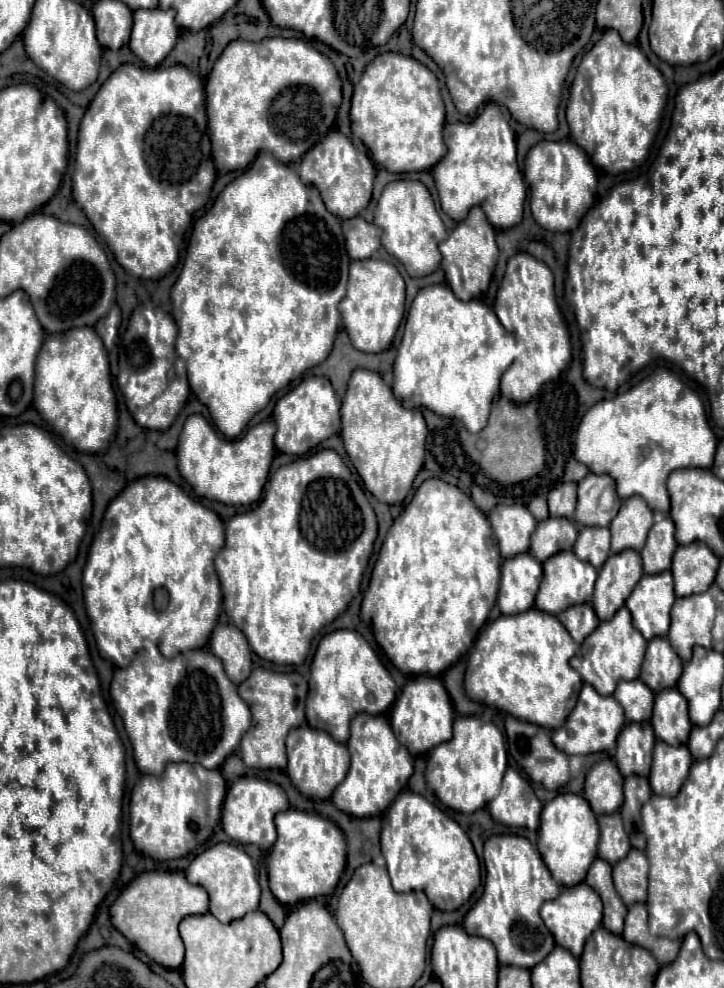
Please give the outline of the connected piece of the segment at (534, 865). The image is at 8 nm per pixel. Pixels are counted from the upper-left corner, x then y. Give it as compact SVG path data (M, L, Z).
M490 836L484 844L486 880L484 894L464 918L464 930L474 936L490 940L498 950L500 964L532 968L556 946L554 936L540 918L540 906L560 894L538 850L522 836Z

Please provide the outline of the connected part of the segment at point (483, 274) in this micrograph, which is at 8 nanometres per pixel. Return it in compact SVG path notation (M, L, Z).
M474 206L468 218L460 222L444 242L440 242L440 252L442 252L442 268L446 272L446 280L454 290L456 298L466 302L480 298L488 290L498 258L498 246L494 240L494 228L486 220L486 214L480 206Z

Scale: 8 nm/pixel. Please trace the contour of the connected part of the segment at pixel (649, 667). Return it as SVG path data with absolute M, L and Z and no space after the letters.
M652 638L646 648L642 662L640 680L646 682L654 692L664 688L674 688L682 674L682 660L674 654L666 638Z

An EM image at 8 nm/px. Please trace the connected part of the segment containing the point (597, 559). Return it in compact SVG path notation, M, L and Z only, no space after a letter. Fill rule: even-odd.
M598 526L582 528L574 544L574 554L584 562L590 562L596 570L600 570L610 554L610 530Z

